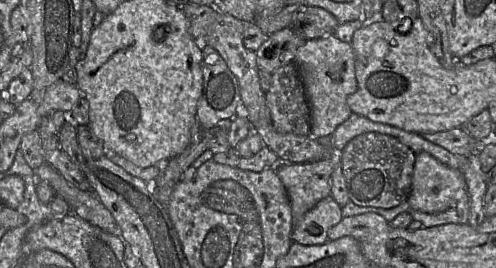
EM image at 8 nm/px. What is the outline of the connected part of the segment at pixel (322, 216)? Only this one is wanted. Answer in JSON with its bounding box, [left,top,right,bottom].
[292,196,342,245]

